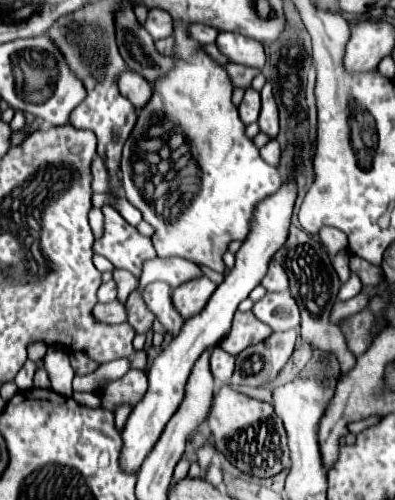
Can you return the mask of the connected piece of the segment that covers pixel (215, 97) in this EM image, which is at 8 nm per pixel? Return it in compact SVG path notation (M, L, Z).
M178 25L176 37L176 67L154 85L150 103L138 111L138 123L124 145L122 153L122 187L126 199L142 213L144 221L154 227L152 245L158 257L182 257L196 265L206 265L224 273L222 255L230 241L246 239L254 205L274 191L282 179L276 167L262 161L258 147L244 135L244 123L238 109L232 105L232 83L226 71L212 61L200 43L188 37L186 25Z

